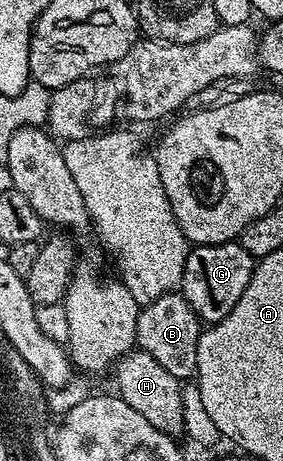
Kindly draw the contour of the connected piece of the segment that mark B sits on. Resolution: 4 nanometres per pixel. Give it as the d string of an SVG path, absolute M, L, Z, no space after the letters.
M181 294L161 295L155 301L144 304L137 312L136 346L155 357L155 361L159 361L171 377L189 381L197 374L197 342L202 330L201 320Z

